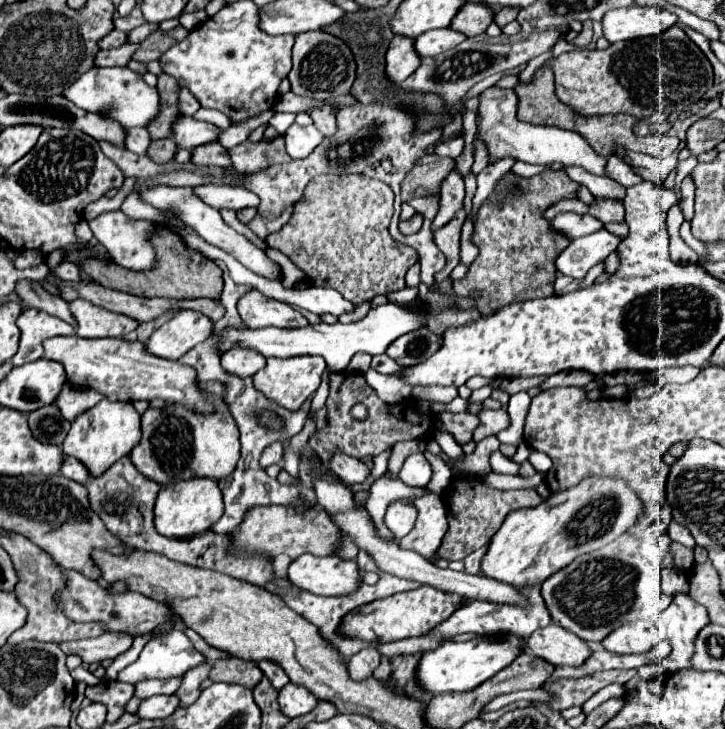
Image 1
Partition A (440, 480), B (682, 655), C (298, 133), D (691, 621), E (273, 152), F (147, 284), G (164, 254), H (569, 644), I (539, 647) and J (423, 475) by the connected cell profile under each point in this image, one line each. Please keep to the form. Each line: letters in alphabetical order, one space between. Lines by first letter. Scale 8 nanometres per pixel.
A
B D
C
E
F G
H I
J

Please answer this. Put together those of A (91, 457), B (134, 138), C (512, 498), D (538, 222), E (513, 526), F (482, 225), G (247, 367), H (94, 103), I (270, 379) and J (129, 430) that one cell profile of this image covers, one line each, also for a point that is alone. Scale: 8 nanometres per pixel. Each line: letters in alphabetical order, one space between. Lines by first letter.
A J
B
C
D F
E
G
H
I

